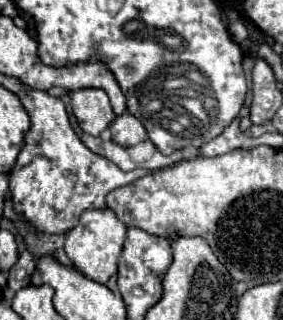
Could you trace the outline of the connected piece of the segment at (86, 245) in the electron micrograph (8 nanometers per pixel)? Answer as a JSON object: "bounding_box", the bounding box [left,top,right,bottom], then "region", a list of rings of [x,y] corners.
{"bounding_box":[65,209,127,283],"region":[[[89,209],[81,215],[79,225],[73,227],[65,237],[65,253],[73,261],[73,265],[89,279],[97,283],[107,283],[111,275],[117,273],[117,261],[123,249],[127,227],[117,219],[117,215],[107,209]]]}

